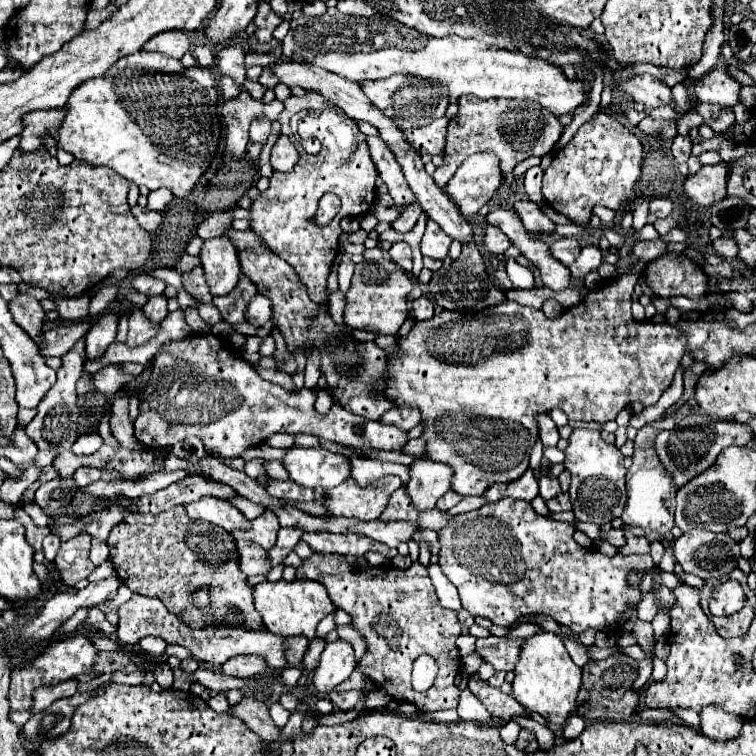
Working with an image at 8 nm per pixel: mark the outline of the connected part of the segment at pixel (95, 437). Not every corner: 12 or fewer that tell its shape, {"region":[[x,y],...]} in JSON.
{"region":[[95,429],[85,431],[73,445],[75,455],[95,453],[103,439]]}

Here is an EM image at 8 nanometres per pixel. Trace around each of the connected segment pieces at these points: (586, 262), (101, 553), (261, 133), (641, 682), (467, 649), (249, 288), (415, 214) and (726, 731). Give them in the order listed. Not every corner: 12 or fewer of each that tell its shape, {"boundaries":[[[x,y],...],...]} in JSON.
{"boundaries":[[[585,245],[569,267],[571,277],[583,279],[601,263],[597,245]],[[93,539],[89,559],[101,565],[107,559],[107,543]],[[269,119],[251,123],[249,141],[265,143],[271,131]],[[650,659],[638,661],[639,675],[633,689],[640,691],[652,673]],[[469,634],[457,638],[461,657],[473,653],[476,638]],[[245,275],[223,297],[213,297],[221,317],[247,323],[247,305],[257,287]],[[415,201],[399,219],[393,223],[393,229],[399,233],[411,231],[423,209]],[[705,707],[701,733],[731,741],[741,735],[743,719]]]}

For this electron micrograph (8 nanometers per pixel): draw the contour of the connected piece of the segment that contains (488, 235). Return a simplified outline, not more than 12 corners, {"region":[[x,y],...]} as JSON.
{"region":[[495,225],[485,229],[485,247],[501,255],[509,239]]}

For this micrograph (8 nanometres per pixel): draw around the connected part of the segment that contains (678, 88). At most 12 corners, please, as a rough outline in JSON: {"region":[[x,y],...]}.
{"region":[[683,82],[671,89],[677,109],[689,109],[689,91]]}

